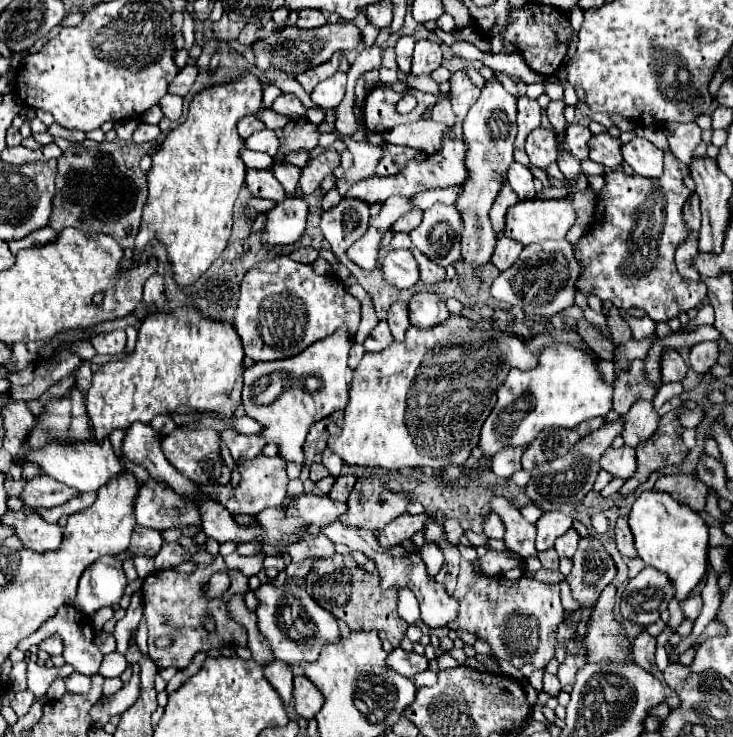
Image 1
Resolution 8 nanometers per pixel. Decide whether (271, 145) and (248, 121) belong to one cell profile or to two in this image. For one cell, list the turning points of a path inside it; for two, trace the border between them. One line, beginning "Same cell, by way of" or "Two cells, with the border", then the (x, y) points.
Two cells, with the border (244, 141), (247, 140), (249, 136), (252, 136), (255, 132), (260, 132), (261, 130), (266, 129)

